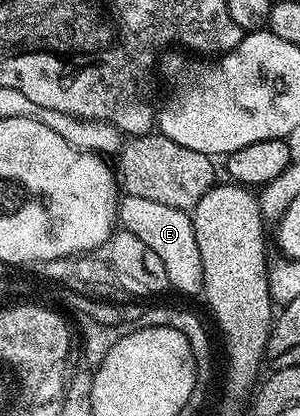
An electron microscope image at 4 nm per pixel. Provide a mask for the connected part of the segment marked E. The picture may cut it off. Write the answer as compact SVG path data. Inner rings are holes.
M123 196L118 203L117 220L121 228L132 231L164 262L164 272L173 292L194 297L204 289L204 263L200 263L200 247L196 247L194 218L187 210L168 207L153 199L136 199Z

